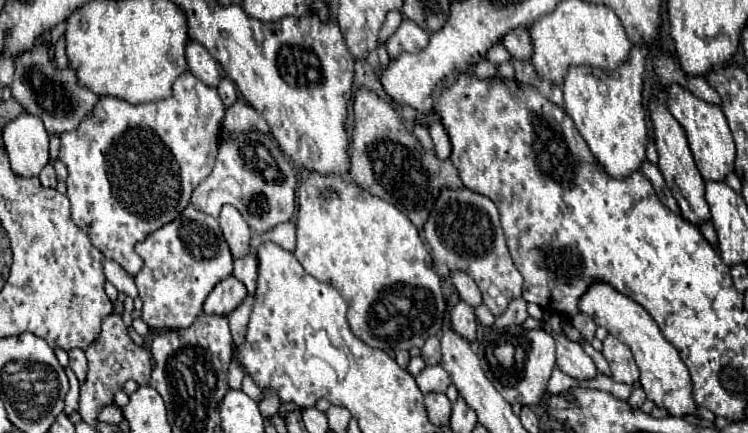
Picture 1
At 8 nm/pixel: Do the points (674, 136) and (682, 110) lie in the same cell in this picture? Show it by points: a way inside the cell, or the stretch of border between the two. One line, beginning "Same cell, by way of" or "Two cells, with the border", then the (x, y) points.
Two cells, with the border (666, 106), (672, 113), (672, 116), (676, 118), (686, 131), (692, 156), (705, 181)

